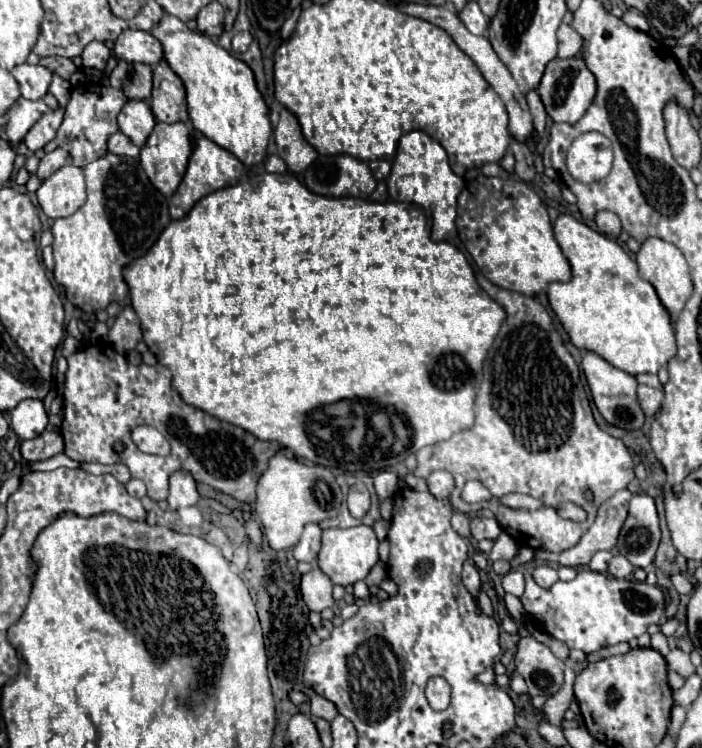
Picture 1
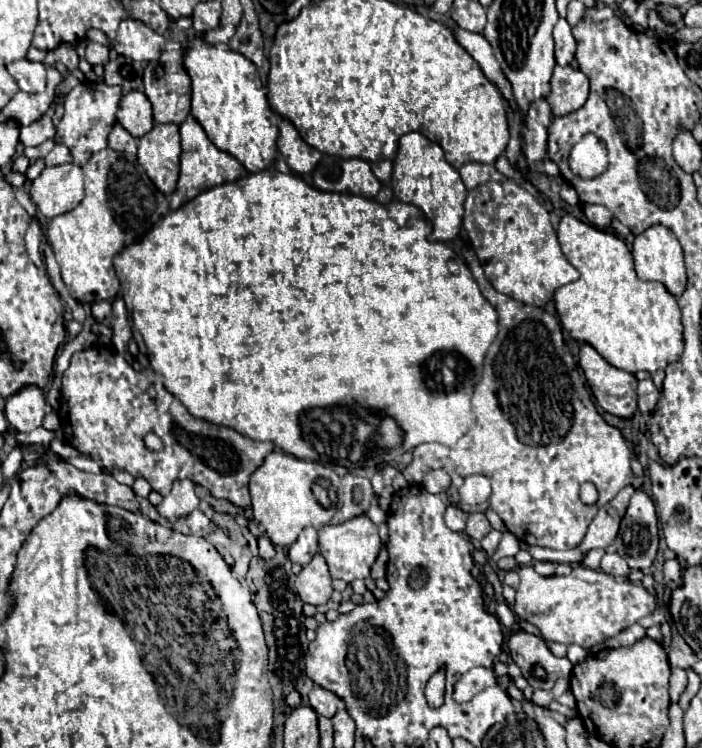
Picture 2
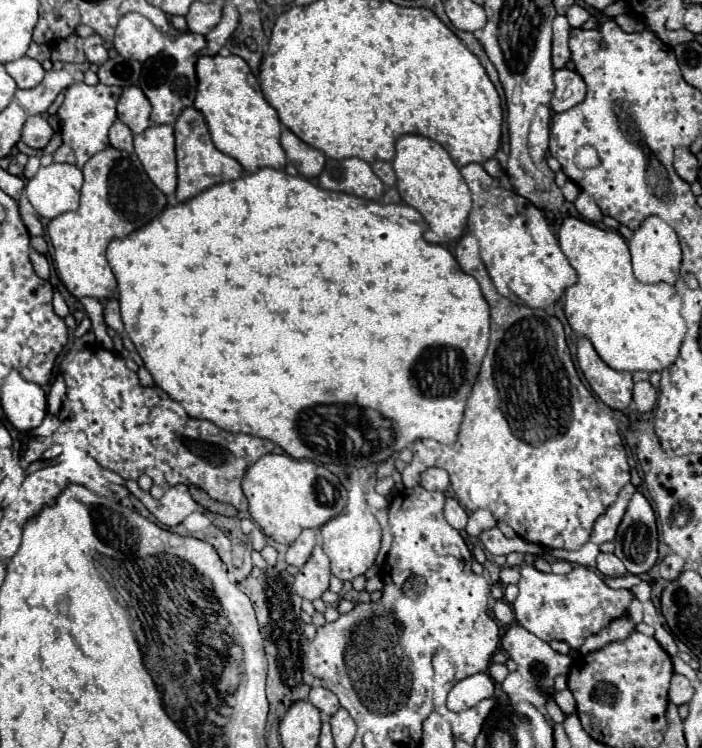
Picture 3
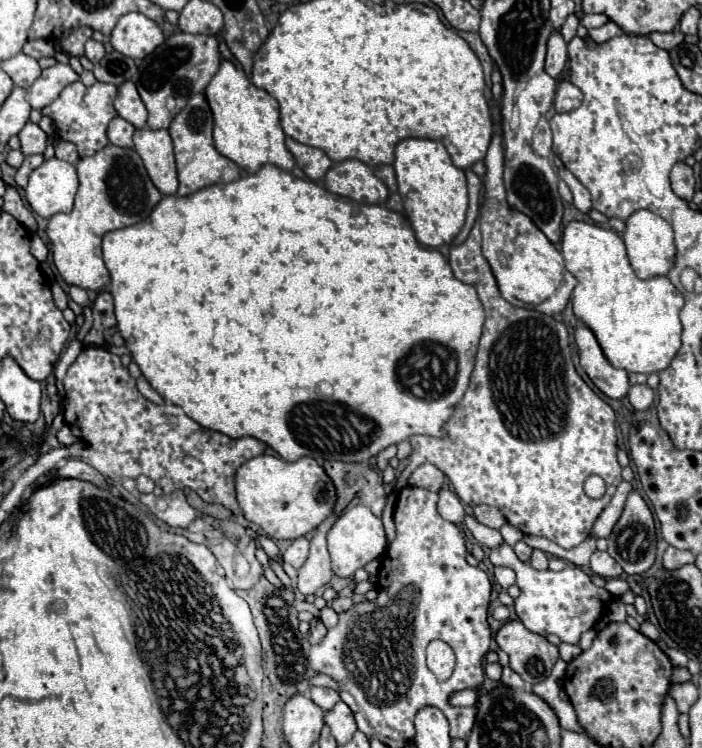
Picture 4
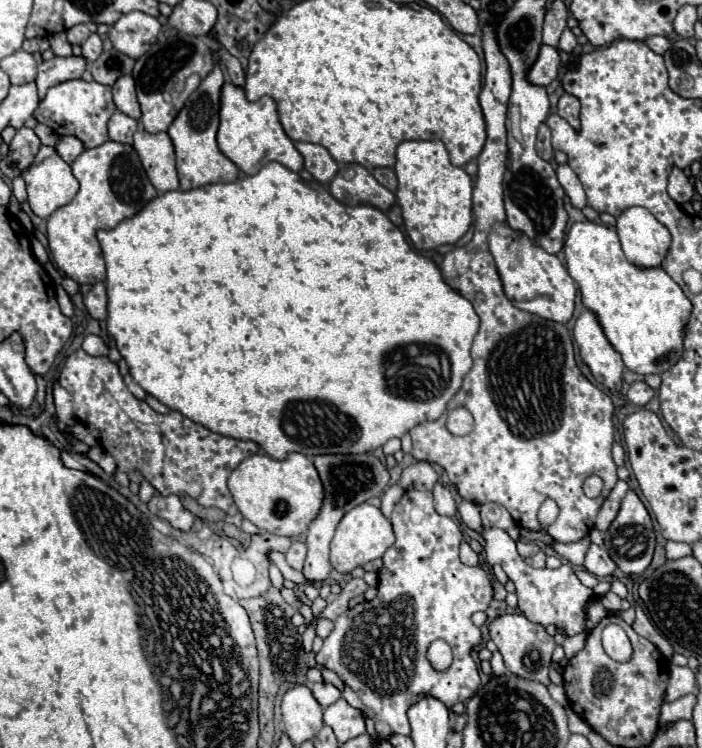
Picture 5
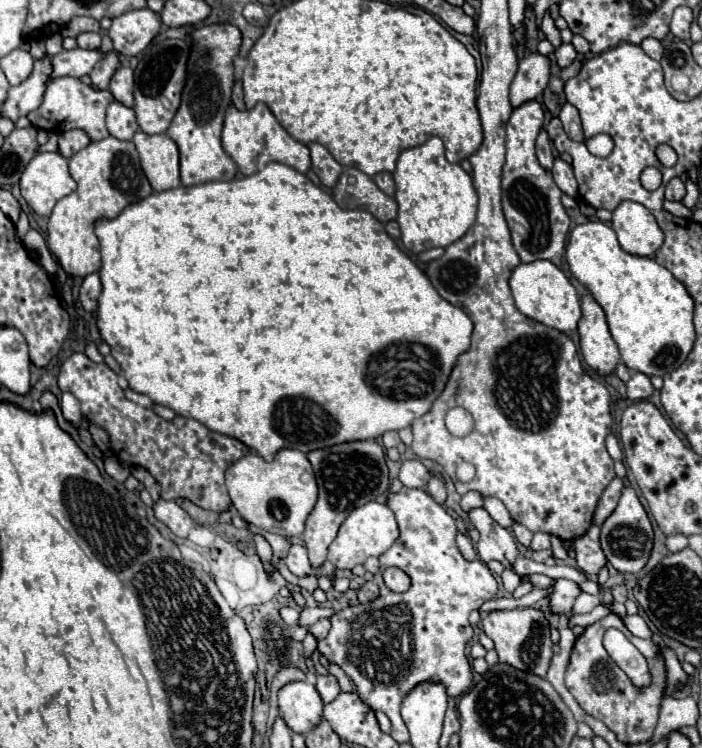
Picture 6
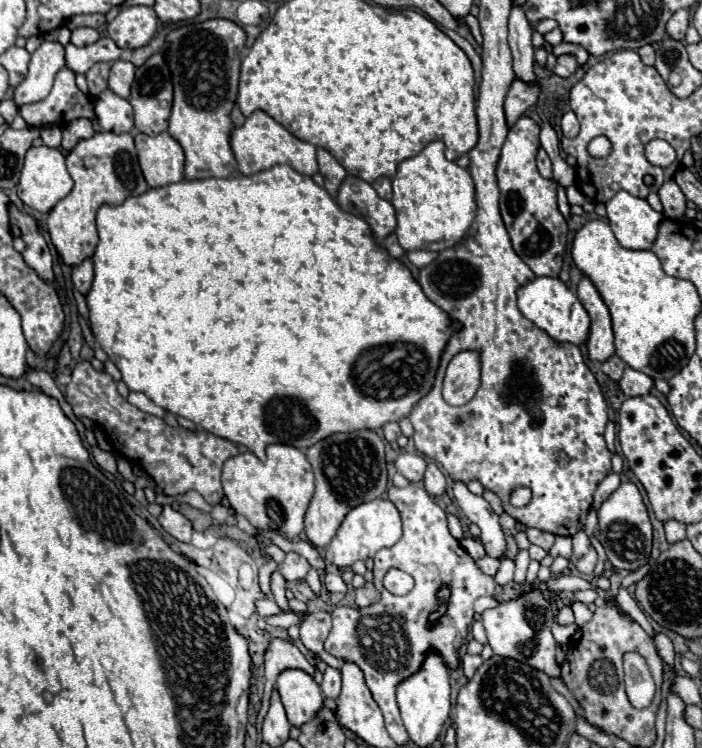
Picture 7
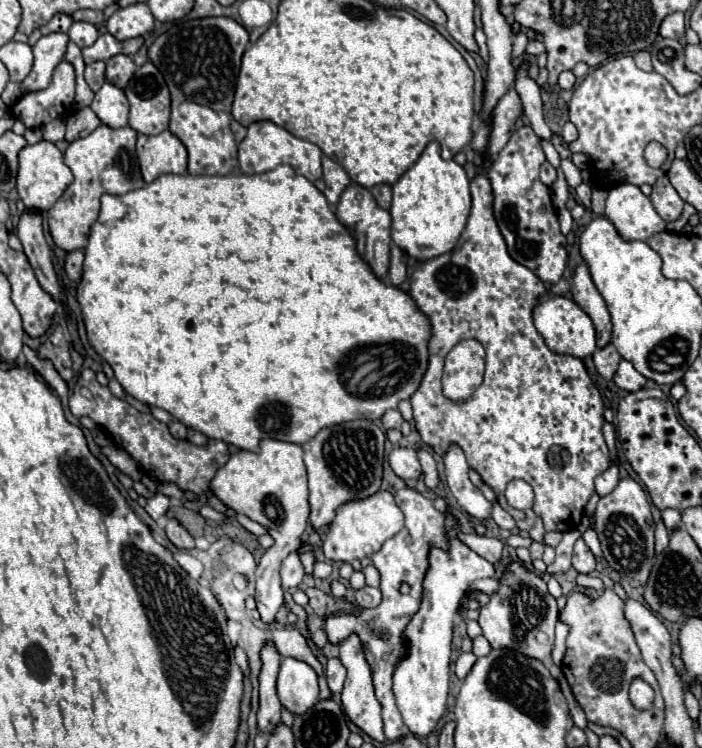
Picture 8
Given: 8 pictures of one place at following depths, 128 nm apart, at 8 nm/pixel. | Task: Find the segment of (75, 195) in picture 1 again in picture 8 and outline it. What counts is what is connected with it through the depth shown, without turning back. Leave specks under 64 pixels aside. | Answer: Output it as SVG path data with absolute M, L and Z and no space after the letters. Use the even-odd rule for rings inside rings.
M48 140L22 148L18 160L20 160L20 168L18 168L18 178L16 178L16 190L24 206L30 210L40 210L40 212L50 210L54 202L64 194L66 186L74 180L72 170L64 164L62 152Z

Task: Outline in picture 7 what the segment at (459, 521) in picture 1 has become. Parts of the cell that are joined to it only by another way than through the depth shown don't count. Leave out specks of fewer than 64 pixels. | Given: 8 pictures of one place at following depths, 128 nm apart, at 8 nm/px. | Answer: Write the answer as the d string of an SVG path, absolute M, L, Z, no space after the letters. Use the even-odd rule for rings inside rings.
M430 462L424 472L424 488L432 496L440 496L446 490L446 478L434 462Z

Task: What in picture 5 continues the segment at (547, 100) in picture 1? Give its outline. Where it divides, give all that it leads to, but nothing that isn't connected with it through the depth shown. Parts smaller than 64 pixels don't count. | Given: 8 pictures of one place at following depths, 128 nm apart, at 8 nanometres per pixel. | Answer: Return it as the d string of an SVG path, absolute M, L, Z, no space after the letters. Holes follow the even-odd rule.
M562 94L560 102L558 102L558 114L568 120L568 124L572 124L572 128L580 130L580 102L570 96L570 94Z

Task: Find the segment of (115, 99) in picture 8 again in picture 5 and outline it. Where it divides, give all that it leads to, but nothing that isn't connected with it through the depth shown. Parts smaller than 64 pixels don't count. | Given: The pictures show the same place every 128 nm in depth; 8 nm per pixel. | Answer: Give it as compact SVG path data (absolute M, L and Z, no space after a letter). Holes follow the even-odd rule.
M116 110L114 116L108 122L108 134L110 134L110 138L116 140L116 142L124 142L124 144L132 142L132 134L136 132L136 128L138 128L138 122L134 118L126 116L120 110Z

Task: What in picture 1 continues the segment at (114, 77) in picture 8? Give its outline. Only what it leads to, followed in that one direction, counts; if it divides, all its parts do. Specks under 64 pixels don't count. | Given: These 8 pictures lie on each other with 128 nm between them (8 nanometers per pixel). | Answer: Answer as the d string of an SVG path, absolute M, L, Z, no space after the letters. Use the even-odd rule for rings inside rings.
M128 100L118 116L120 130L140 148L144 146L146 138L150 136L154 124L156 120L146 100Z

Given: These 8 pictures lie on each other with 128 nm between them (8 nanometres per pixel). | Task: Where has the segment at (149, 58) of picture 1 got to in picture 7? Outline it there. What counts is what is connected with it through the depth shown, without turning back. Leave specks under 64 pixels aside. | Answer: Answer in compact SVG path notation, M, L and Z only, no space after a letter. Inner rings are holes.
M128 6L108 24L108 34L120 48L132 50L148 44L156 28L158 18L150 6Z

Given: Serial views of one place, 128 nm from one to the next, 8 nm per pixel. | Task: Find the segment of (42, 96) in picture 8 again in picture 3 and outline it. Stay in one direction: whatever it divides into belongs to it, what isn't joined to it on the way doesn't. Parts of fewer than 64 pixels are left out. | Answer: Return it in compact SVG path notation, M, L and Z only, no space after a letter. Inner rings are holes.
M74 82L66 88L64 100L58 108L58 120L62 124L62 138L66 144L72 144L74 152L92 156L108 146L108 128L116 120L116 100L118 90L106 84L89 86L84 82Z

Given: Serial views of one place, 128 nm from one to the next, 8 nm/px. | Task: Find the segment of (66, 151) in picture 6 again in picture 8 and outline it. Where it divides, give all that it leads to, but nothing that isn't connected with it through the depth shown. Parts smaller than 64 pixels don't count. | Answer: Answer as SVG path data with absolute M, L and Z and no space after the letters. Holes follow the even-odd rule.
M80 108L74 114L68 116L68 128L66 128L66 140L78 140L82 136L88 136L92 130L100 126L100 118L92 112L92 108Z

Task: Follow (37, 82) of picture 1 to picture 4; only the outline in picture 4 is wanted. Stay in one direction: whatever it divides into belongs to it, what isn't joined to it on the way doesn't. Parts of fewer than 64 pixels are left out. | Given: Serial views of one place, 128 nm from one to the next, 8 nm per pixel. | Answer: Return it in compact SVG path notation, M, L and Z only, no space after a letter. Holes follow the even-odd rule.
M16 54L8 60L2 62L2 68L4 72L12 78L12 82L24 90L28 90L34 80L40 76L40 66L38 66L38 60L26 56L26 54Z

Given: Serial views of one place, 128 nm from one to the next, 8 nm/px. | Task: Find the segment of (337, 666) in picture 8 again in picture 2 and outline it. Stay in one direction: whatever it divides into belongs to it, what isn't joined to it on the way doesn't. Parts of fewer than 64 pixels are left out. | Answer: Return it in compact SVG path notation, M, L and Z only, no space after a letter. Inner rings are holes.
M314 686L314 690L308 694L308 698L310 698L310 708L318 716L324 716L324 718L332 718L340 708L340 700L320 686Z

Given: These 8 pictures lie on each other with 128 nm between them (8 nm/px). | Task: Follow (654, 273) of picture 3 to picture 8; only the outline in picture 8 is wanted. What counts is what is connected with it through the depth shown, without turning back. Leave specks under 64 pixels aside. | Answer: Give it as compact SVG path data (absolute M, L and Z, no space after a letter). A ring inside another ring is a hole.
M616 184L610 188L606 216L624 240L648 240L652 234L666 230L666 222L636 184Z

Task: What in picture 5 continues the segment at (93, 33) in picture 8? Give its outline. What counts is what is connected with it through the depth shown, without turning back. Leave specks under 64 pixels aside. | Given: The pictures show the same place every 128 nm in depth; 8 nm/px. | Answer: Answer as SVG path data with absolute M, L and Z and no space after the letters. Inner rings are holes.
M98 34L88 36L88 38L84 40L84 44L82 44L82 56L84 56L88 62L92 62L92 60L96 60L96 58L100 56L100 52L102 52L102 40L100 40L100 36L98 36Z

